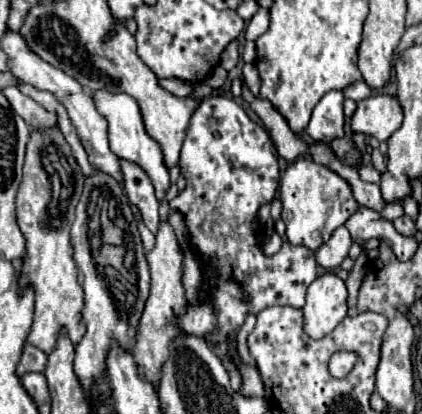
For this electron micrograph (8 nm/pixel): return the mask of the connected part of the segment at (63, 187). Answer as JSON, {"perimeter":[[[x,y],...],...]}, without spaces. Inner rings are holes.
{"perimeter":[[[55,124],[55,128],[43,128],[43,130],[31,130],[31,138],[27,144],[27,154],[25,154],[25,164],[23,164],[23,182],[19,186],[17,192],[17,222],[21,232],[25,234],[27,240],[27,260],[25,260],[25,268],[21,274],[21,286],[25,286],[27,282],[33,286],[35,290],[35,318],[33,318],[33,326],[31,332],[27,336],[27,342],[41,348],[43,352],[51,352],[57,340],[57,332],[59,328],[67,328],[69,336],[73,340],[73,344],[77,344],[83,336],[83,326],[79,322],[81,318],[81,306],[83,306],[83,288],[77,282],[77,268],[75,268],[75,260],[71,256],[71,224],[75,218],[75,204],[81,196],[83,190],[83,172],[77,164],[77,160],[73,158],[71,146],[67,144],[65,136],[59,130],[59,124]]]}

